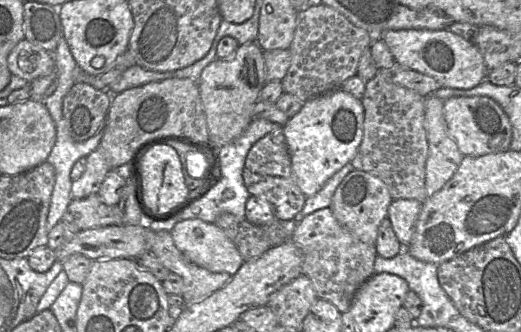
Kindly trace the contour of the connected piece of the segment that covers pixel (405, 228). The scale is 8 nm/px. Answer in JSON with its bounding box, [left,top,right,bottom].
[388,199,422,247]

